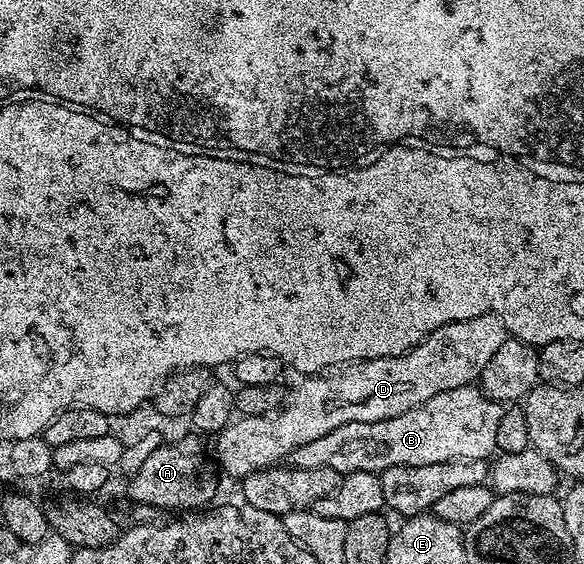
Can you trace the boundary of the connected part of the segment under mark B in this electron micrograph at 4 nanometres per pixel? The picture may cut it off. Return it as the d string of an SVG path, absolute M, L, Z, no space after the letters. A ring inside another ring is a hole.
M469 385L458 389L446 389L446 393L438 393L430 397L430 401L411 407L406 413L398 413L398 417L342 425L318 437L318 441L310 441L292 452L290 463L293 467L308 469L329 467L340 472L341 476L346 476L355 471L379 473L398 465L438 465L438 461L451 459L488 459L496 451L498 421L502 421L503 412L504 407L494 402L489 395L485 395L479 386Z

